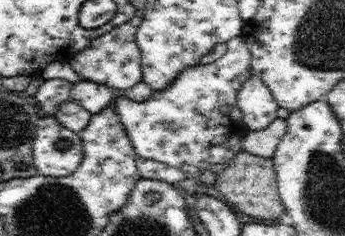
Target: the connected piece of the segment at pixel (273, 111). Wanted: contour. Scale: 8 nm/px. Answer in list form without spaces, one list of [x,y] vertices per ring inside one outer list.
[[[252,73],[242,83],[236,104],[242,110],[242,121],[249,130],[266,129],[274,119],[278,118],[278,102],[256,73]]]

